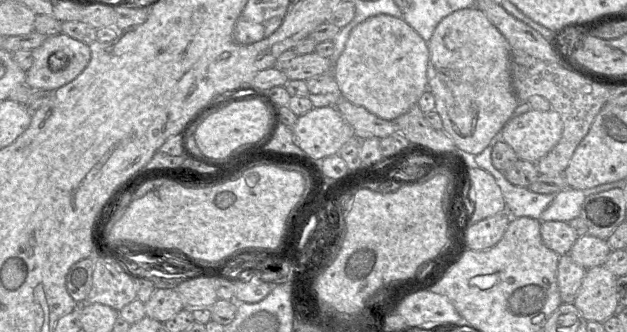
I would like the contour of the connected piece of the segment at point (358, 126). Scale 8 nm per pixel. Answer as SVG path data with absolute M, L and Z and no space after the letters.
M340 99L335 107L353 128L355 137L360 140L368 138L383 139L397 132L395 121L381 119L348 100Z

